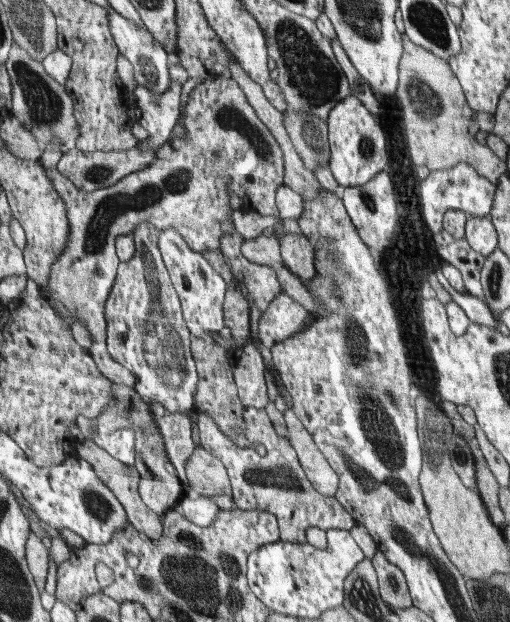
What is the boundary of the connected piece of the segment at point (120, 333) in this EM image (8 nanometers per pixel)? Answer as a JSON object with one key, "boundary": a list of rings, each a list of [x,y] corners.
{"boundary":[[[140,222],[140,227],[136,226],[136,231],[130,236],[135,243],[135,252],[127,262],[120,262],[118,277],[107,300],[107,350],[112,359],[138,378],[136,388],[142,391],[146,400],[159,401],[171,412],[193,413],[196,407],[195,391],[200,381],[199,365],[195,355],[192,355],[192,339],[196,336],[192,336],[191,327],[184,318],[182,301],[163,262],[158,244],[159,232],[151,223]]]}

